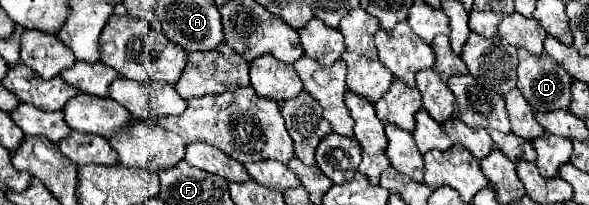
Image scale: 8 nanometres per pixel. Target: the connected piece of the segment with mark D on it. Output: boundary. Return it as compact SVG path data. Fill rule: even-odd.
M518 48L518 90L524 94L528 104L534 110L566 110L570 104L570 74L550 56L530 54L524 48Z

